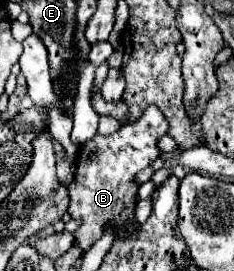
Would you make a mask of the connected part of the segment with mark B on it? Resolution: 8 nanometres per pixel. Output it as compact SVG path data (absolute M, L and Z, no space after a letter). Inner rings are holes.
M148 107L138 121L126 123L112 135L96 135L86 149L80 149L80 159L76 159L76 177L68 185L70 207L68 213L74 219L82 219L82 227L74 233L74 243L84 251L102 235L102 229L112 223L116 237L128 237L138 227L134 225L134 207L136 207L136 191L134 175L148 167L158 157L156 139L160 139L168 131L166 119L160 115L156 107Z

